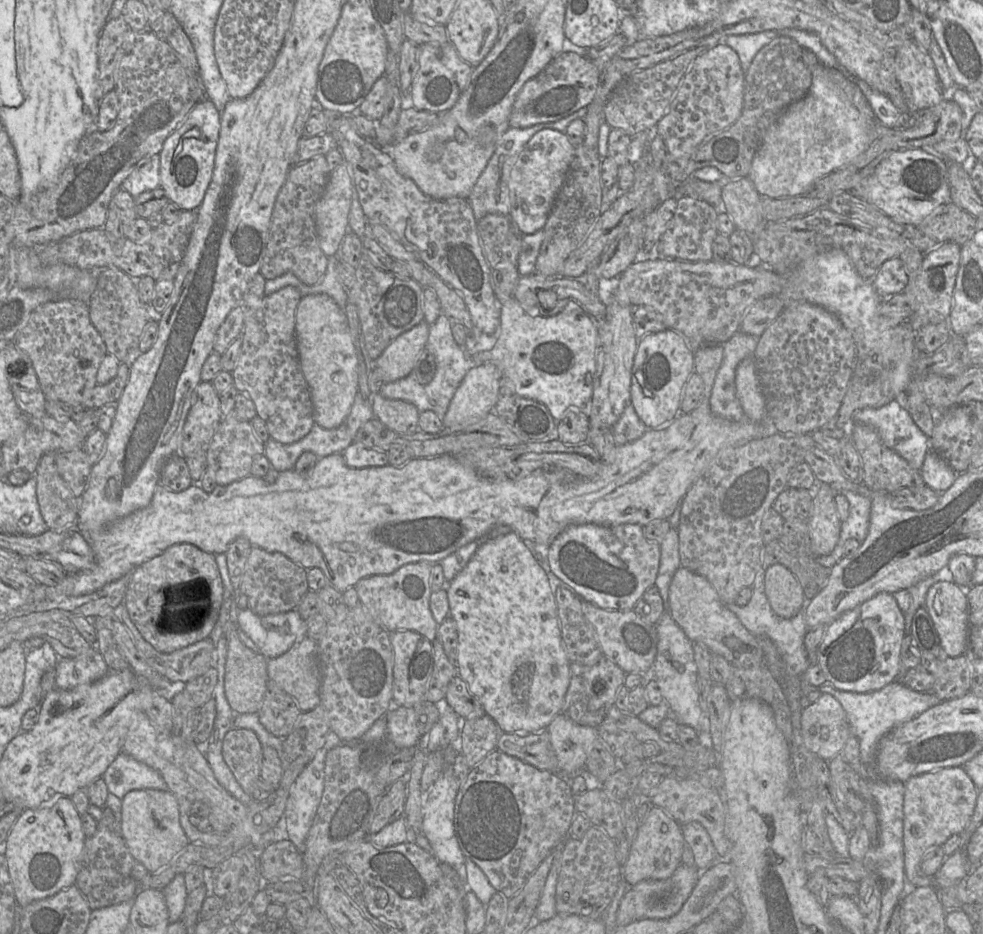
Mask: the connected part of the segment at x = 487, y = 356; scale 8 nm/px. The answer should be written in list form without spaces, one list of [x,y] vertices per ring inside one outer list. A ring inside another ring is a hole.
[[[514,297],[500,299],[499,302],[502,306],[499,338],[493,349],[471,356],[474,367],[483,363],[496,364],[518,395],[544,404],[557,422],[570,410],[586,409],[587,412],[596,373],[598,331],[594,319],[575,302],[568,303],[558,314],[550,317],[528,315]]]

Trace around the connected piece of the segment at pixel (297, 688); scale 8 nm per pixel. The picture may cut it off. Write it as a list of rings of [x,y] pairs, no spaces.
[[[307,635],[296,641],[283,655],[268,659],[267,675],[269,682],[292,696],[302,712],[314,709],[320,704],[320,670],[317,659],[317,643]]]

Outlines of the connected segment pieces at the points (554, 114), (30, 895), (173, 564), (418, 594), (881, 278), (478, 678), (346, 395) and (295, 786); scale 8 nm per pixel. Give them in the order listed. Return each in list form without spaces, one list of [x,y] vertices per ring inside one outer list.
[[[577,50],[559,53],[538,75],[526,81],[516,96],[509,118],[509,126],[526,128],[536,124],[555,122],[587,107],[595,98],[601,70]]]
[[[71,797],[59,798],[53,806],[24,809],[19,815],[4,843],[4,857],[18,906],[24,908],[75,884],[86,839],[80,816]]]
[[[174,544],[138,565],[129,574],[124,605],[143,638],[156,650],[171,653],[209,637],[218,621],[224,600],[224,586],[215,555],[188,544]]]
[[[419,561],[406,564],[392,574],[362,578],[355,585],[360,603],[367,609],[374,621],[388,633],[410,630],[432,642],[437,637],[439,626],[430,610],[432,594],[430,578],[433,565],[434,563]]]
[[[899,257],[888,259],[882,263],[872,283],[882,298],[902,292],[909,282],[905,264]]]
[[[513,531],[483,543],[455,578],[451,582],[447,582],[445,589],[449,601],[449,615],[455,620],[458,631],[457,676],[466,682],[469,692],[479,701],[485,713],[494,720],[501,733],[546,731],[554,717],[561,713],[570,683],[570,661],[561,639],[555,596],[547,574],[533,555],[530,545]]]
[[[327,294],[303,296],[295,314],[296,348],[308,386],[314,423],[324,429],[340,426],[358,393],[358,359],[345,312]]]
[[[330,730],[326,735],[324,746],[317,751],[314,758],[303,768],[289,790],[289,796],[283,813],[284,829],[286,830],[287,839],[295,845],[301,854],[304,852],[306,837],[312,826],[323,794],[326,754],[330,749],[339,745],[344,745],[344,740]]]

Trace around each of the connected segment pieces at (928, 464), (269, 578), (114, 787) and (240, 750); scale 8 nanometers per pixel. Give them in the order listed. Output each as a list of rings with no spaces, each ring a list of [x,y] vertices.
[[[932,449],[926,453],[920,475],[927,487],[943,493],[951,487],[957,473]]]
[[[252,546],[241,578],[239,591],[248,599],[248,608],[259,616],[297,609],[309,590],[307,570],[280,552],[268,552]]]
[[[123,752],[112,761],[102,778],[108,792],[120,799],[135,789],[168,790],[164,779],[156,770]]]
[[[232,727],[222,745],[223,759],[243,790],[251,796],[252,785],[260,779],[262,744],[255,732]]]

